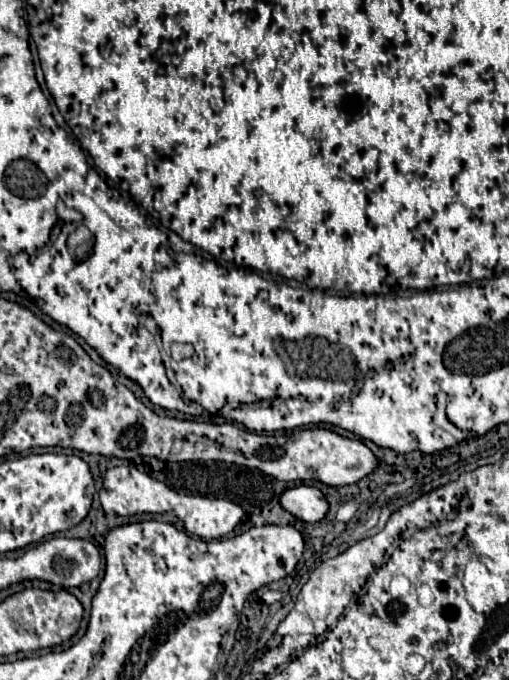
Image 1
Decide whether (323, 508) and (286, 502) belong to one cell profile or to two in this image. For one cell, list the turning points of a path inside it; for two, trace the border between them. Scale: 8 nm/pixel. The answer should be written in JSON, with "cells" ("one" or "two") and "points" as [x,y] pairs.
{"cells":"one","points":[[320,507]]}

